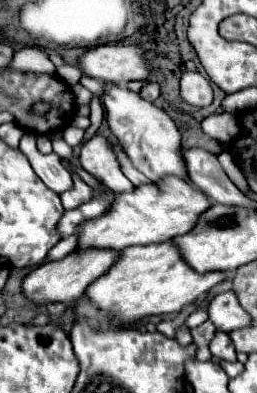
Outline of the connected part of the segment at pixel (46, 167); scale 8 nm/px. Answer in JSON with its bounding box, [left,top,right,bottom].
[20,134,72,194]

